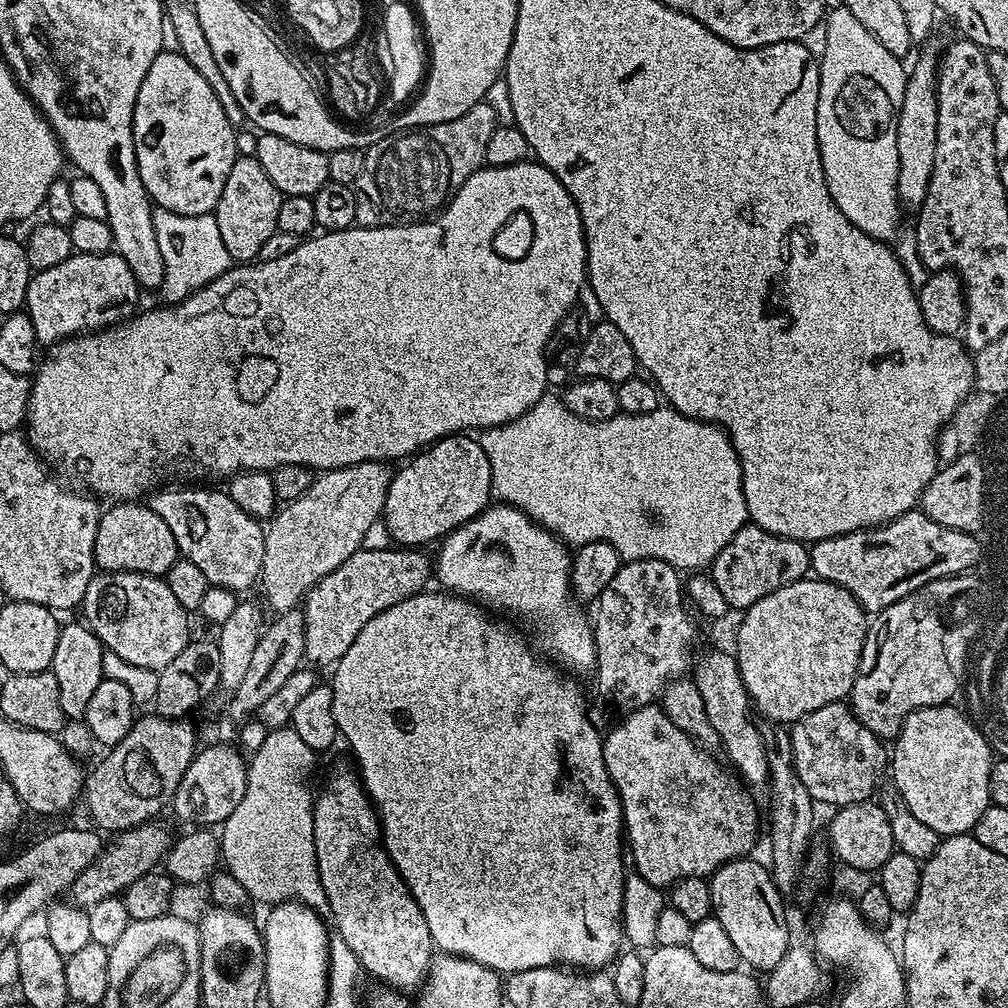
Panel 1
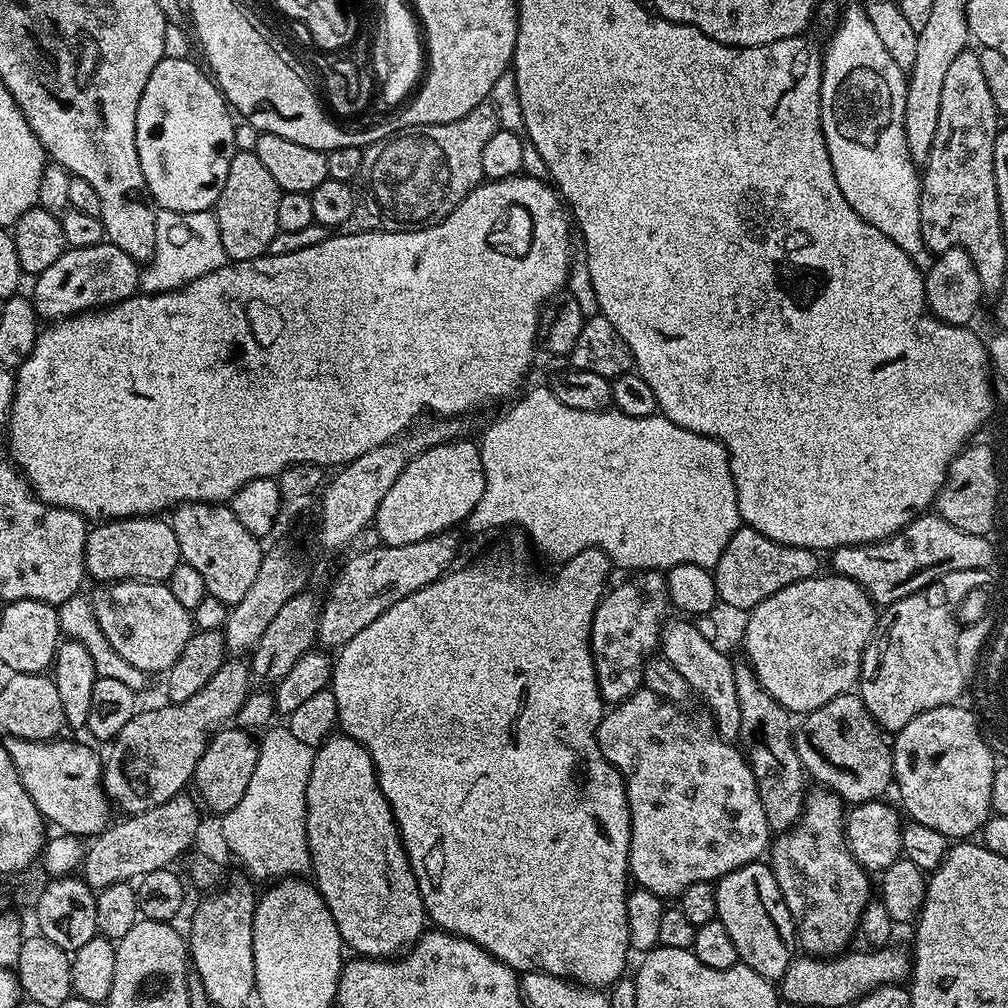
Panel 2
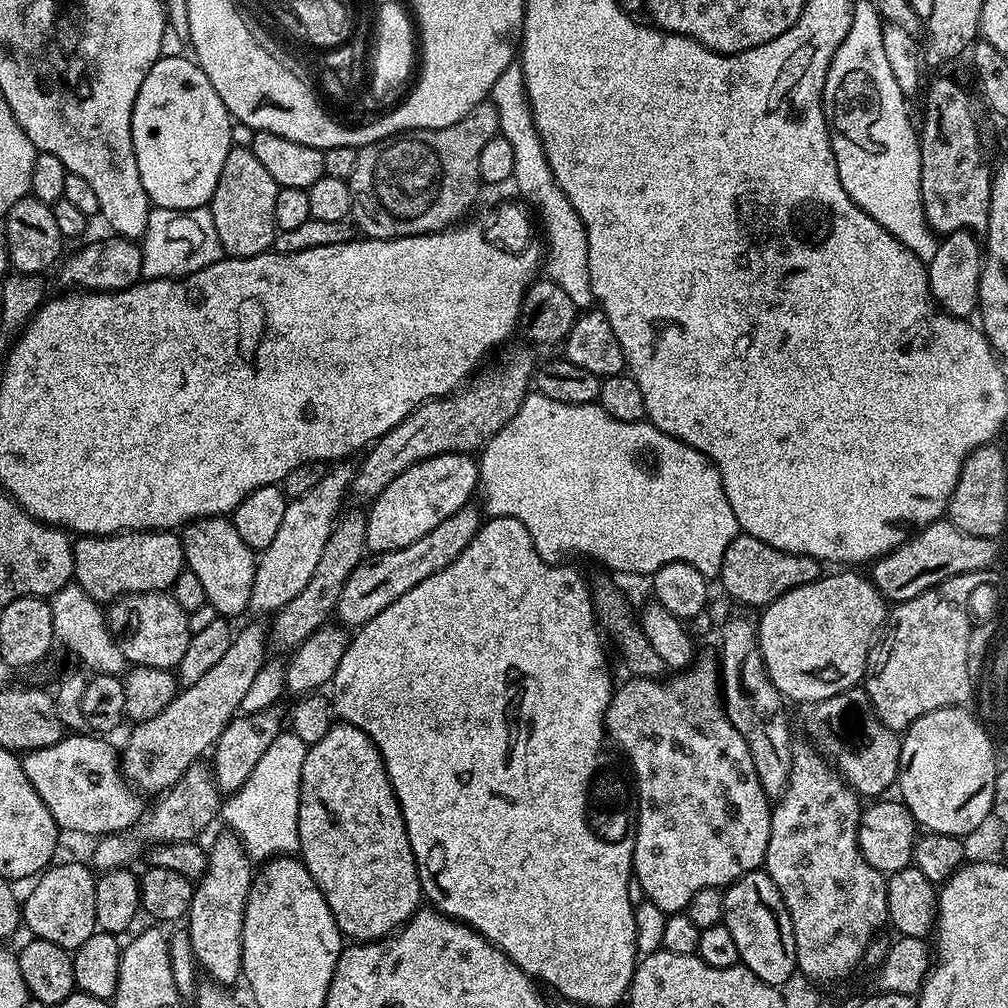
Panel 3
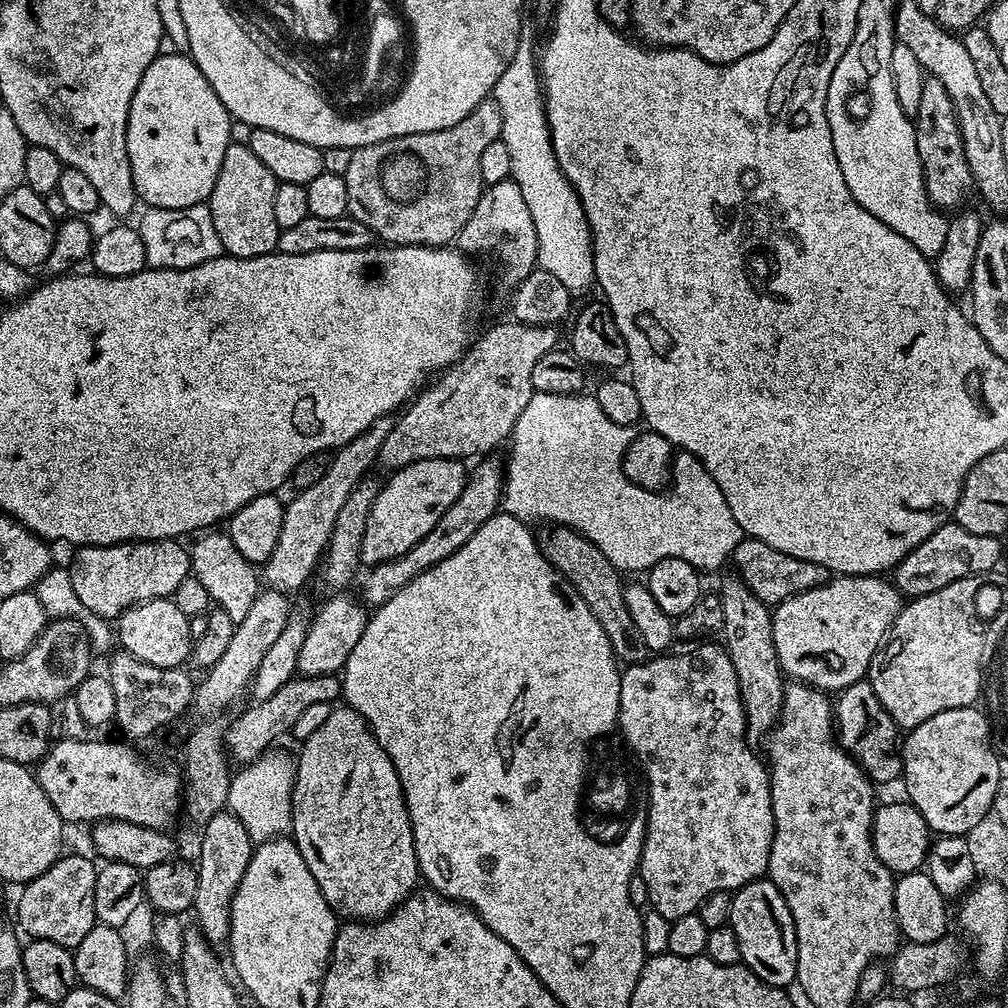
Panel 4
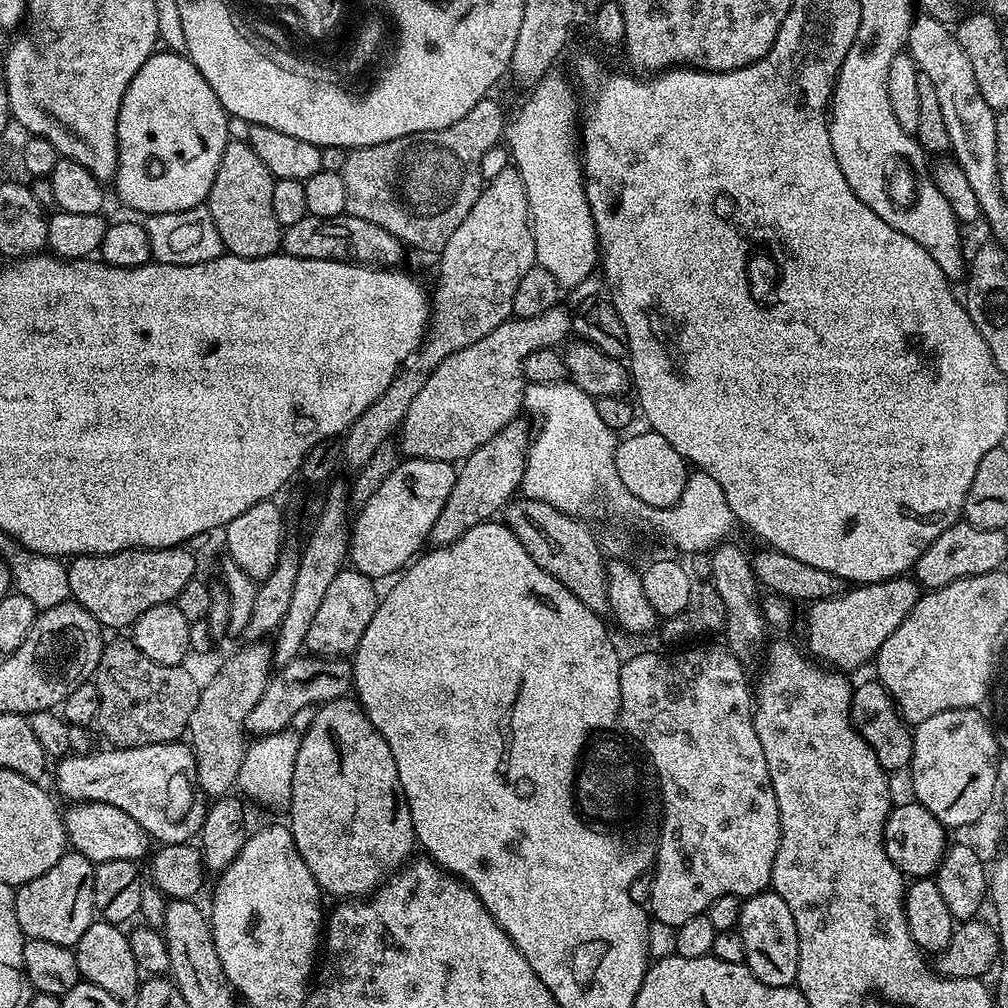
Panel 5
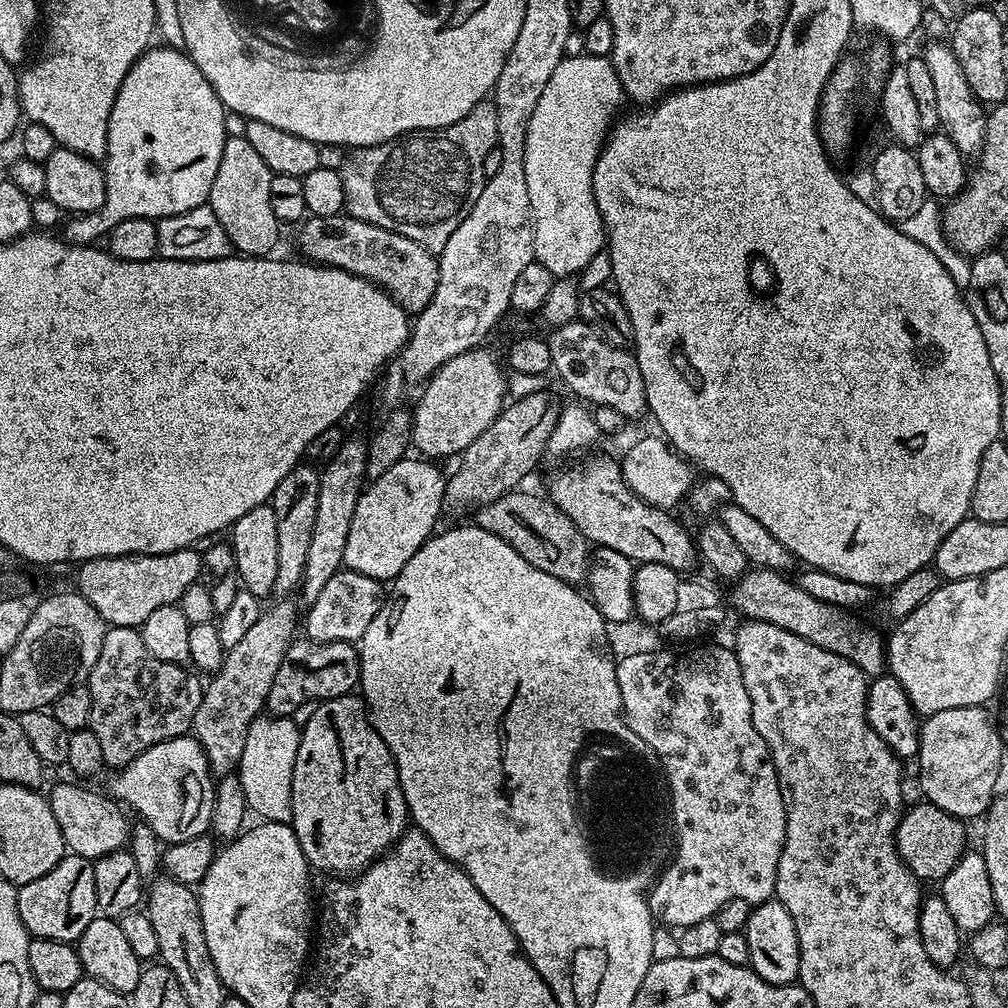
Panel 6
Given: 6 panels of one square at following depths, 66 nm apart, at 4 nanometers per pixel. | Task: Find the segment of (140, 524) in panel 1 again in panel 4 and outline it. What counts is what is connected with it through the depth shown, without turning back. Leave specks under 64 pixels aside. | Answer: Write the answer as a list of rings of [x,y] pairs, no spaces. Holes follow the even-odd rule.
[[[179,539],[175,540],[133,540],[131,544],[111,544],[110,546],[80,546],[75,549],[72,561],[66,564],[70,582],[82,606],[103,620],[112,622],[128,608],[147,600],[171,598],[174,590],[192,571],[192,557],[187,547],[183,548]]]

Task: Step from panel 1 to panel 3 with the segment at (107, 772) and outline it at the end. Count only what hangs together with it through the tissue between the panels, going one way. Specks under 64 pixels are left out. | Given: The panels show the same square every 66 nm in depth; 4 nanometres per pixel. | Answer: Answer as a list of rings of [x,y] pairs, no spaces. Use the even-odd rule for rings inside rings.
[[[248,624],[237,631],[230,642],[230,650],[222,654],[218,666],[198,678],[198,682],[181,687],[176,697],[154,718],[133,723],[132,733],[120,756],[122,775],[135,791],[141,794],[167,793],[186,774],[190,765],[215,745],[222,730],[241,711],[242,698],[253,684],[265,661],[269,659],[270,632],[260,624]]]

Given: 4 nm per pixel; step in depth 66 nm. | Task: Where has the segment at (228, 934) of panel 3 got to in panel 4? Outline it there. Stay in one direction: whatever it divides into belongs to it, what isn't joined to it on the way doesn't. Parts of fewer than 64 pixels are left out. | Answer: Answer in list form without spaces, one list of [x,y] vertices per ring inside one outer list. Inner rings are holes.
[[[222,811],[214,814],[202,825],[200,836],[200,864],[195,865],[198,874],[198,894],[194,894],[191,911],[196,912],[195,927],[213,946],[220,946],[228,939],[230,930],[230,906],[234,894],[238,890],[238,882],[242,882],[242,874],[246,874],[246,866],[254,851],[254,842],[250,834],[246,834],[246,826],[238,820],[233,812]]]

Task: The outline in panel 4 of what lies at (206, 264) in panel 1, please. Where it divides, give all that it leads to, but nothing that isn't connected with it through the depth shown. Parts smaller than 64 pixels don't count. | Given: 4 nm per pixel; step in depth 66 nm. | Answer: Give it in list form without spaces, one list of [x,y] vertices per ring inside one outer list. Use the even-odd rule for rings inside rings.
[[[207,203],[189,208],[148,208],[146,214],[138,221],[138,227],[142,242],[146,242],[149,268],[193,268],[221,255],[218,230],[214,230]]]

